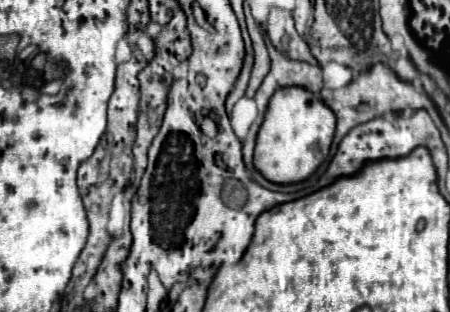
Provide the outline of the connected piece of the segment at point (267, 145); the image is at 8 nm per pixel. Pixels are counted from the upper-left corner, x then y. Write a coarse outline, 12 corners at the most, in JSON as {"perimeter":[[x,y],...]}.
{"perimeter":[[278,89],[254,167],[290,185],[328,157],[334,113],[306,89]]}

